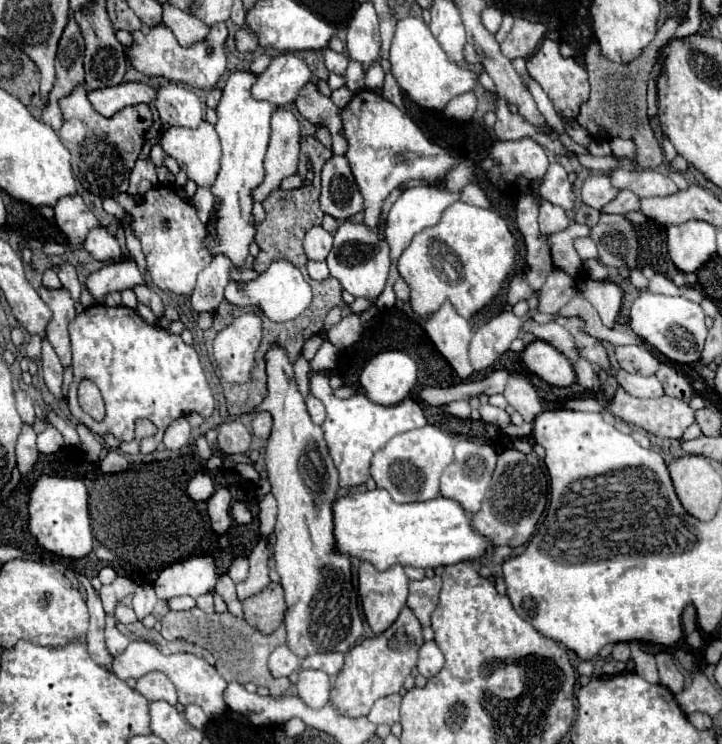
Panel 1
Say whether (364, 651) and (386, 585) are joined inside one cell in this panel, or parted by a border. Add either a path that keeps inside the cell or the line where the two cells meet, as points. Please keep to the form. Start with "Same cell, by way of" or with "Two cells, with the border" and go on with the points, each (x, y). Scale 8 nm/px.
Two cells, with the border (374, 636), (381, 635), (386, 629), (389, 629), (400, 616), (402, 609), (407, 606)

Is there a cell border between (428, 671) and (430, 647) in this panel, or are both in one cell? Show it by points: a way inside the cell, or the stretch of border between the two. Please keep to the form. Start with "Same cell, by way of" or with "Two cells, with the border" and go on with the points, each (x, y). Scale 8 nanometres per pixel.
Same cell, by way of (424, 666), (433, 663)

